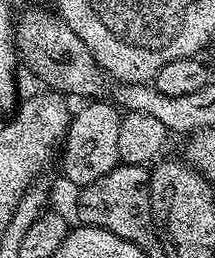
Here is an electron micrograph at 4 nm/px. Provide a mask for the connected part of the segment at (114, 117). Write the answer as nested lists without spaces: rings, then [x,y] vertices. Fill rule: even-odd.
[[[91,99],[80,109],[74,110],[71,126],[63,138],[61,157],[63,153],[63,173],[75,184],[82,187],[93,183],[93,179],[101,179],[101,175],[109,175],[120,165],[117,155],[117,142],[121,131],[121,113],[110,100]]]

